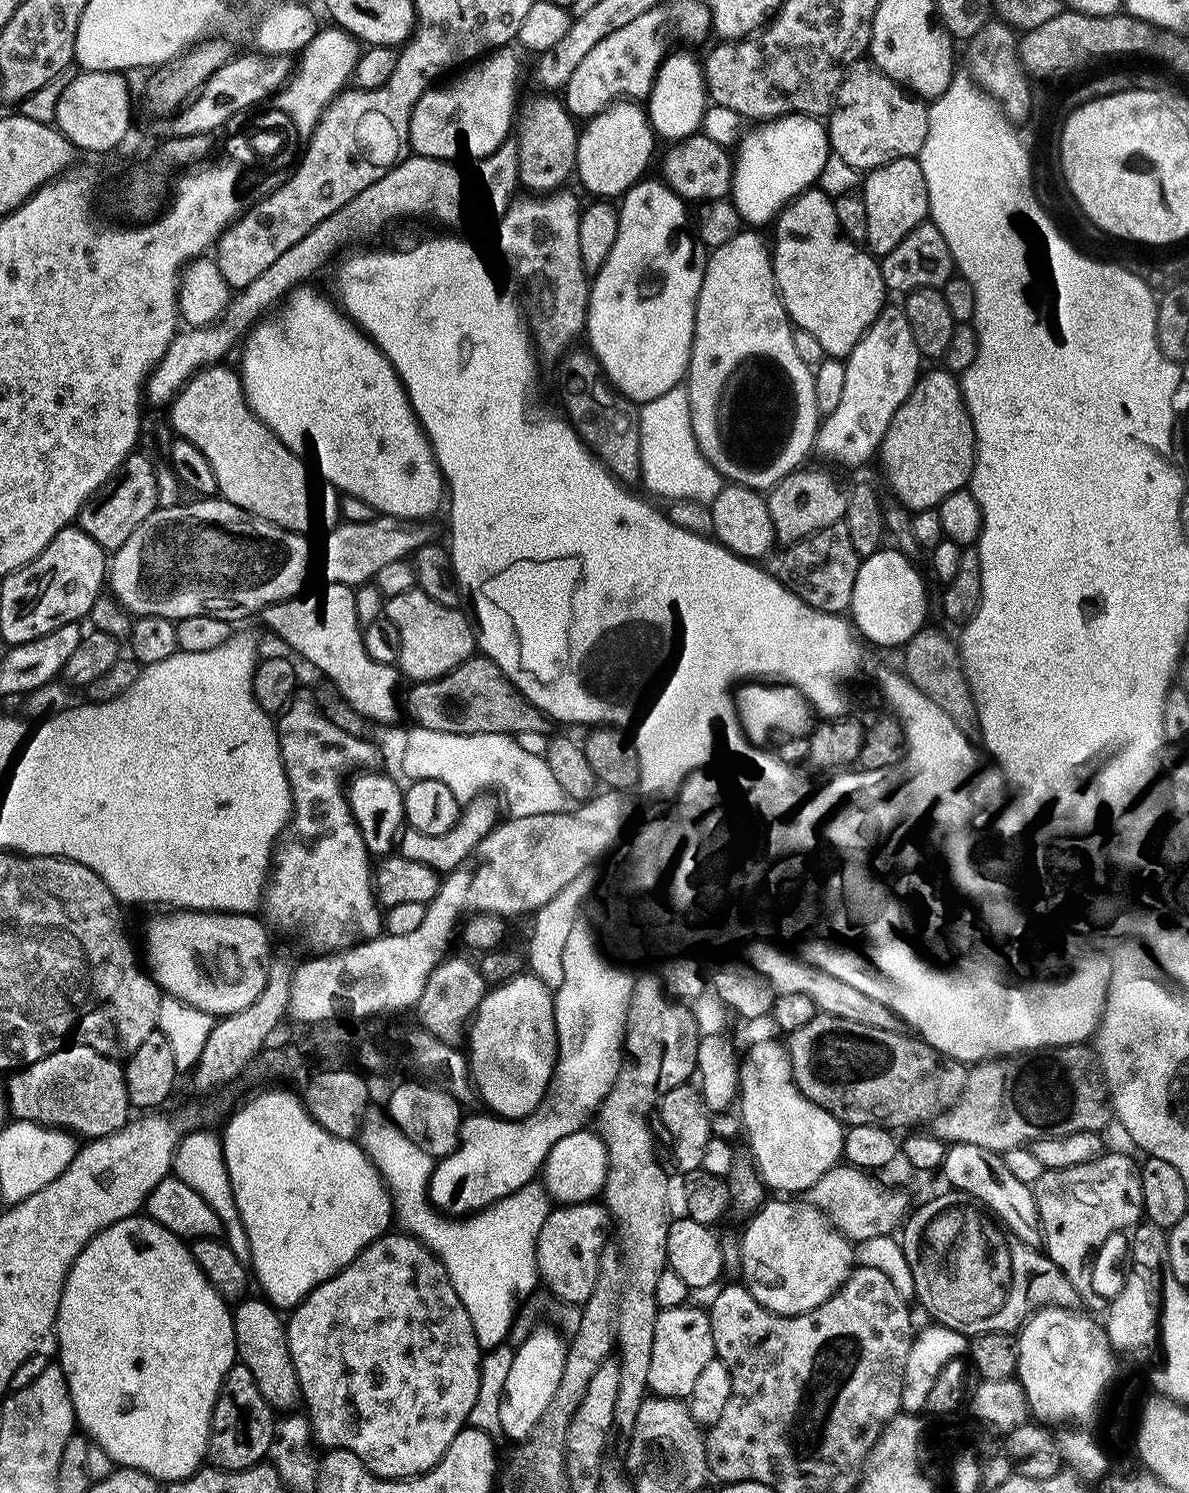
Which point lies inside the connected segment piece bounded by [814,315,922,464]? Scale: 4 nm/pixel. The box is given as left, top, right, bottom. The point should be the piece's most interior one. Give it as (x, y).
(878, 378)

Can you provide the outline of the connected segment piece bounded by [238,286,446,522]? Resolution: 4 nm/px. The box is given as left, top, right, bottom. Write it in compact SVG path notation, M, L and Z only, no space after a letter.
M297 286L289 291L286 299L279 305L279 308L281 307L280 313L277 316L270 317L269 320L266 320L267 318L261 319L243 337L242 347L244 346L244 353L240 356L238 375L240 377L240 384L244 388L244 397L248 400L252 413L290 451L295 452L301 458L307 458L314 465L314 468L314 463L316 463L317 469L315 468L315 471L341 493L349 492L358 498L362 498L362 502L370 502L370 506L376 509L377 513L385 516L396 516L400 520L410 520L413 522L427 521L429 518L432 518L428 516L434 515L439 508L441 511L442 501L446 496L446 485L444 477L440 475L440 467L436 461L432 443L428 440L427 434L424 433L424 428L418 422L416 411L413 410L412 404L408 401L408 391L404 389L404 384L400 380L400 375L396 372L396 367L389 362L384 351L373 340L368 339L333 301L332 305L330 301L316 296L314 289L304 287Z

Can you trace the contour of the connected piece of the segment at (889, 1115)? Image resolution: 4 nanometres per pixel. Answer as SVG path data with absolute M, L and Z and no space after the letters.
M818 1014L802 1030L791 1033L786 1040L788 1057L792 1059L792 1067L796 1074L796 1084L802 1090L802 1094L806 1094L806 1098L810 1098L815 1104L822 1106L822 1110L834 1114L834 1118L838 1118L840 1123L845 1126L879 1124L881 1126L891 1126L893 1129L904 1128L903 1130L912 1130L917 1126L927 1125L936 1116L941 1116L947 1108L954 1106L954 1102L958 1102L962 1090L966 1090L969 1065L960 1064L949 1056L944 1056L940 1052L934 1051L929 1044L924 1043L923 1040L915 1035L899 1036L898 1033L899 1031L896 1030L882 1030L874 1026L862 1026L858 1022L846 1022L846 1018L834 1018L833 1016Z

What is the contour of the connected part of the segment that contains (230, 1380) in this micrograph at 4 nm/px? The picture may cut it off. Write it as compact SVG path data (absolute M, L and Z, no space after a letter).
M233 1364L232 1369L224 1375L212 1411L212 1433L208 1435L211 1463L215 1467L225 1468L227 1472L253 1468L271 1453L277 1423L273 1408L266 1402L266 1398L262 1398L258 1382L254 1382L254 1374L250 1374L244 1364Z

